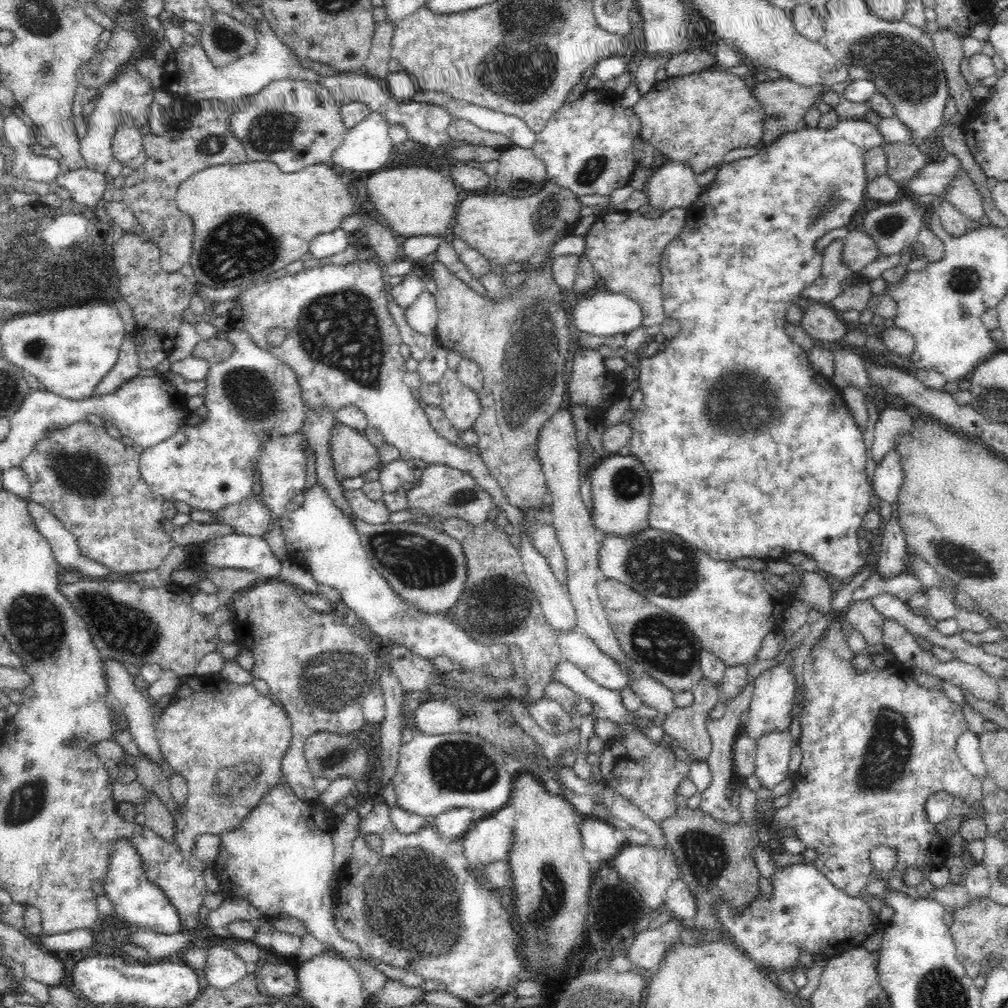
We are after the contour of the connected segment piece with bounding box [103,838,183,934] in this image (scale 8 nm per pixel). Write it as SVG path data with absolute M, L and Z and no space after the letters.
M120 841L115 843L109 870L106 871L104 891L105 896L113 904L113 921L126 923L131 927L150 927L158 934L180 933L181 920L175 906L170 903L166 895L162 893L158 886L146 879L146 873L142 869L142 859L138 851L130 845L130 841Z

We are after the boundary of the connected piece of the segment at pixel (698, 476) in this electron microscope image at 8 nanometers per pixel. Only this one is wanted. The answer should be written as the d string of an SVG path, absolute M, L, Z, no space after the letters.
M863 117L857 118L841 118L836 125L836 128L830 130L820 130L818 128L808 128L798 130L796 132L788 132L788 134L782 134L781 138L778 138L770 145L765 145L759 150L758 153L750 158L740 158L740 160L734 160L734 162L726 162L718 166L717 175L709 186L704 188L702 194L696 198L696 202L687 209L687 218L684 222L684 228L682 232L662 250L662 256L660 256L660 277L662 277L662 292L664 293L663 307L665 310L665 316L668 318L674 318L680 321L681 329L677 336L672 339L666 340L666 350L664 352L658 352L655 356L647 357L644 354L639 355L637 361L637 377L635 380L635 387L643 392L644 400L638 410L635 411L634 417L629 424L632 434L630 443L630 451L632 455L644 465L645 470L648 472L651 479L651 506L649 512L649 526L658 530L663 530L667 533L677 534L682 537L684 541L689 542L691 545L696 545L698 549L702 550L710 556L710 558L719 561L734 561L737 558L761 558L763 560L770 559L785 559L792 552L802 552L809 558L814 558L817 562L818 569L821 572L827 574L827 577L833 581L835 587L839 587L856 576L868 562L871 562L866 551L865 543L860 539L858 535L858 529L861 527L862 519L870 504L875 503L875 495L872 491L872 485L868 482L868 474L866 474L866 446L864 445L864 439L862 439L862 430L856 426L856 421L852 419L850 413L848 413L848 407L844 403L842 391L833 387L830 378L826 378L819 373L816 373L812 369L809 362L808 353L806 353L798 344L792 343L789 335L786 332L785 326L787 320L785 314L788 307L798 299L798 296L802 290L807 286L810 286L811 282L814 282L821 271L823 261L823 251L816 250L814 248L814 242L821 236L824 236L827 232L833 232L835 229L844 227L850 224L852 216L856 214L858 206L862 204L862 198L864 198L865 188L867 186L867 179L865 174L865 154L868 150L884 147L887 141L883 138L878 125L872 124L872 122L866 121Z

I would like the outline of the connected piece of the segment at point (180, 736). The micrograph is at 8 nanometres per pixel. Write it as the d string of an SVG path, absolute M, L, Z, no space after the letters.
M220 673L209 675L190 675L181 680L181 683L176 688L176 691L172 694L169 705L162 711L160 718L155 723L155 733L157 734L157 741L161 748L161 753L178 774L181 774L186 780L189 788L188 798L184 804L178 804L178 810L181 816L174 817L177 827L177 834L175 835L175 843L179 850L186 856L192 856L195 850L196 837L203 834L222 835L223 833L240 829L245 820L250 815L250 810L254 810L254 806L258 805L258 802L262 799L262 796L266 796L274 786L283 784L285 782L284 775L282 775L282 758L286 754L290 746L290 740L292 740L292 723L289 714L278 703L274 703L269 695L260 693L252 683L236 685L230 683L220 676Z

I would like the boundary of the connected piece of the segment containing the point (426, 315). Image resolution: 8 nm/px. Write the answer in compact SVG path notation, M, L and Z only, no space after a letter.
M427 289L404 311L408 326L424 336L435 337L437 304L435 294Z

